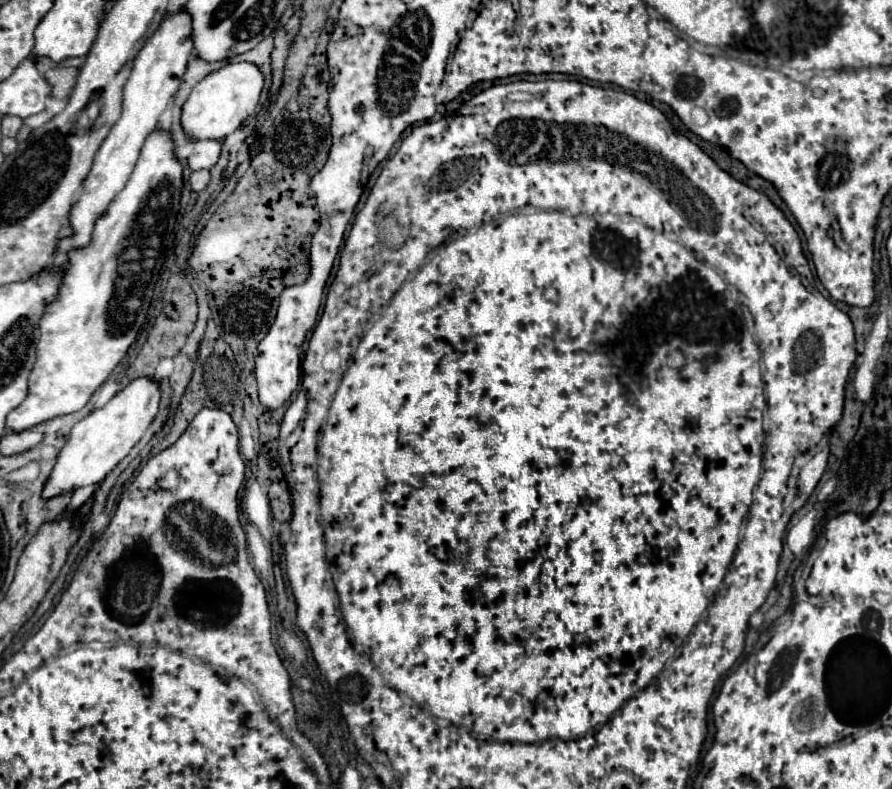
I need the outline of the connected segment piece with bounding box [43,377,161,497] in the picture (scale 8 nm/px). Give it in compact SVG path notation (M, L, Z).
M137 377L125 389L121 389L105 407L95 409L85 419L81 419L71 429L71 437L57 457L57 465L43 489L43 497L55 497L83 485L101 483L145 435L147 427L159 411L159 401L159 383L151 377Z

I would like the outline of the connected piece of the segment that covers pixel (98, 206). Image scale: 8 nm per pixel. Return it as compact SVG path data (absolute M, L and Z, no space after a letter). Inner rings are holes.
M183 7L183 9L179 9L179 13L167 13L163 17L161 25L147 39L147 43L141 47L141 51L137 53L137 57L133 61L131 77L127 79L125 89L123 89L121 117L111 127L109 135L105 137L103 145L99 147L99 151L95 155L93 167L83 185L83 193L77 199L77 203L73 205L71 215L69 215L75 235L59 241L57 253L53 255L53 267L61 269L67 263L69 249L83 247L89 243L95 219L99 215L103 215L103 211L107 209L111 199L125 187L125 183L135 167L135 161L139 159L139 151L145 143L145 137L157 127L159 115L167 107L171 95L179 89L179 83L185 75L191 51L193 51L193 29L191 29L189 11Z

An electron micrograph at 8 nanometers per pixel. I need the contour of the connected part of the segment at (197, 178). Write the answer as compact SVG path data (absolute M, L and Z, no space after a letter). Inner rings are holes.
M207 169L193 171L193 173L191 173L191 179L189 179L191 189L193 189L193 191L197 191L197 193L201 193L201 191L209 185L209 181L211 181L211 173L209 173Z

